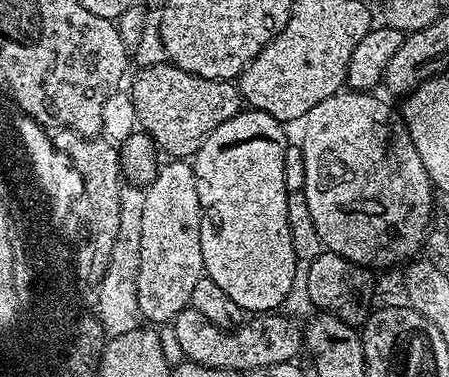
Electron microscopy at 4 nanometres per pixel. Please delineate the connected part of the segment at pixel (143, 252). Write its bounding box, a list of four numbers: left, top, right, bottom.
[137,158,205,326]

